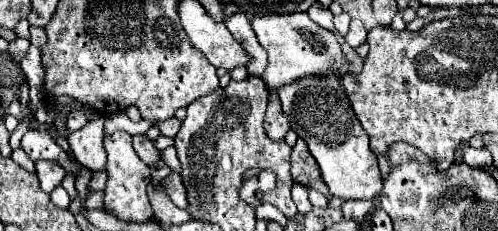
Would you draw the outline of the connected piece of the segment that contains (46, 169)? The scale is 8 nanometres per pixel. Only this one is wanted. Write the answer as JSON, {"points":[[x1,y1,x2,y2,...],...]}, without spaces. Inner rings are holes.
{"points":[[47,160,45,164,37,164,35,168,37,168,37,176,39,176,39,182,41,182,41,188,45,192,51,192,65,176,65,170,53,160]]}

